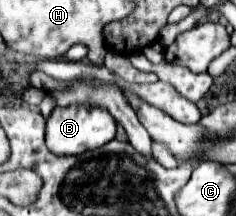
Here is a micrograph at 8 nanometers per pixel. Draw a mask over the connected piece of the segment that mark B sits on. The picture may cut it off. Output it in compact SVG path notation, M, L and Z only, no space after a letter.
M92 105L78 107L56 107L46 119L46 147L56 155L78 155L92 149L98 149L114 139L116 121L108 115L106 109Z

